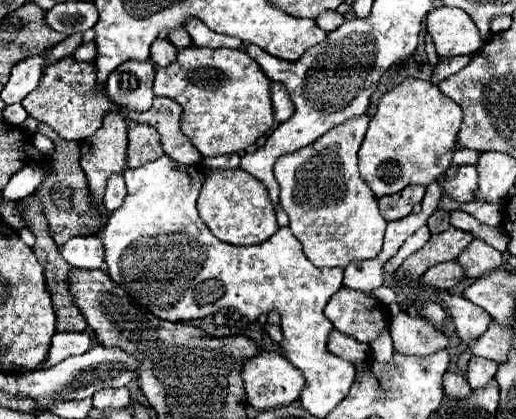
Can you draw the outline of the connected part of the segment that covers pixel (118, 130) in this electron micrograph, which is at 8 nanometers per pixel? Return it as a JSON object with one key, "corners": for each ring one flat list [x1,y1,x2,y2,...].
{"corners":[[107,113,105,119,103,119,103,125,91,137,81,141,81,167,83,167,83,171,87,175,87,181,89,181,89,193,91,193,91,199,93,199,91,203,101,213,105,213,103,193,105,193,107,179,113,173,123,173,125,171,125,163,127,163,127,133,129,133,129,125,127,125,125,117,121,117,119,113]]}

